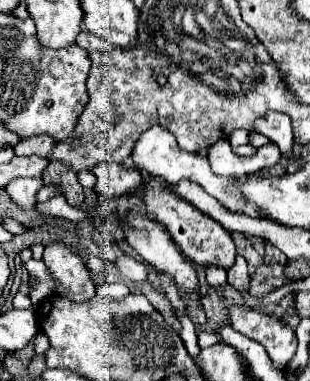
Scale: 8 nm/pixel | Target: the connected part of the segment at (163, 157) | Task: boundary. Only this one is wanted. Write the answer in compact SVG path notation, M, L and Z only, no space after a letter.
M153 125L149 131L141 133L139 141L133 147L131 157L133 157L133 163L139 171L145 171L145 173L157 175L157 177L165 177L165 181L169 181L173 185L179 183L181 179L191 179L191 181L199 183L217 201L221 201L229 211L239 211L237 209L237 197L233 197L233 193L225 193L225 189L223 189L229 183L229 179L213 175L211 169L209 169L209 163L203 157L199 157L197 153L187 153L187 151L179 149L177 139L169 129L165 129L161 125Z

